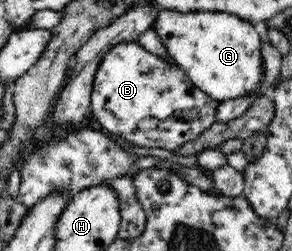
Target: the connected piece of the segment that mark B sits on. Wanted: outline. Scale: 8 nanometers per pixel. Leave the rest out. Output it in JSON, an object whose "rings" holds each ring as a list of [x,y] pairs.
{"rings":[[[138,40],[113,45],[101,59],[93,77],[90,111],[102,128],[141,147],[163,147],[174,152],[199,137],[215,123],[218,101],[211,99],[189,79],[184,69],[149,51]]]}

